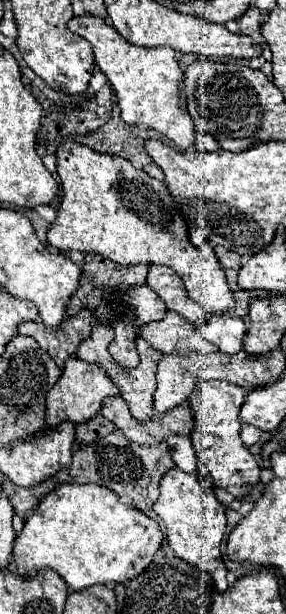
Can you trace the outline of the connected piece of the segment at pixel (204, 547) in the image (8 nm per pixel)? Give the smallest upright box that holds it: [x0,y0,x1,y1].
[153,468,229,592]

